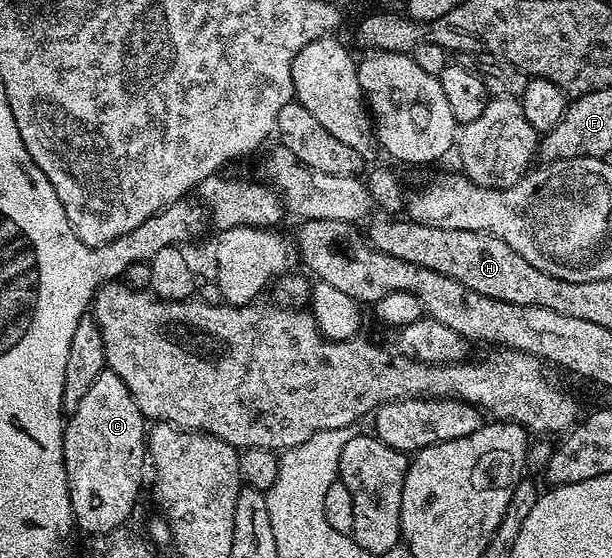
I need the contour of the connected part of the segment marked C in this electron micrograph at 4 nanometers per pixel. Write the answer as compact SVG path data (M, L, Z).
M105 368L102 374L92 383L91 389L84 395L84 400L76 411L69 414L62 430L62 450L64 451L64 467L68 475L70 502L74 512L74 523L79 530L89 535L107 533L113 529L123 528L126 521L134 513L134 504L138 501L138 492L142 489L142 472L148 469L146 451L147 418L142 416L140 407L136 407L136 399L124 387L124 379L112 370Z

